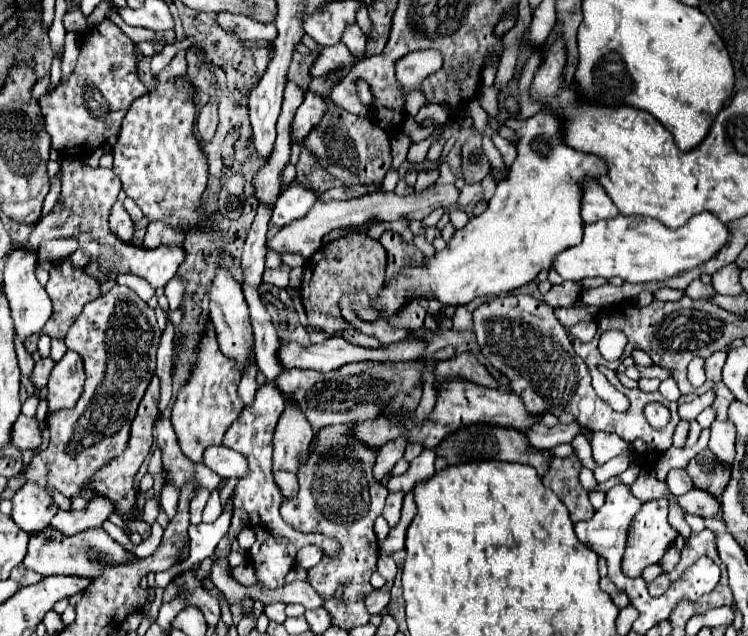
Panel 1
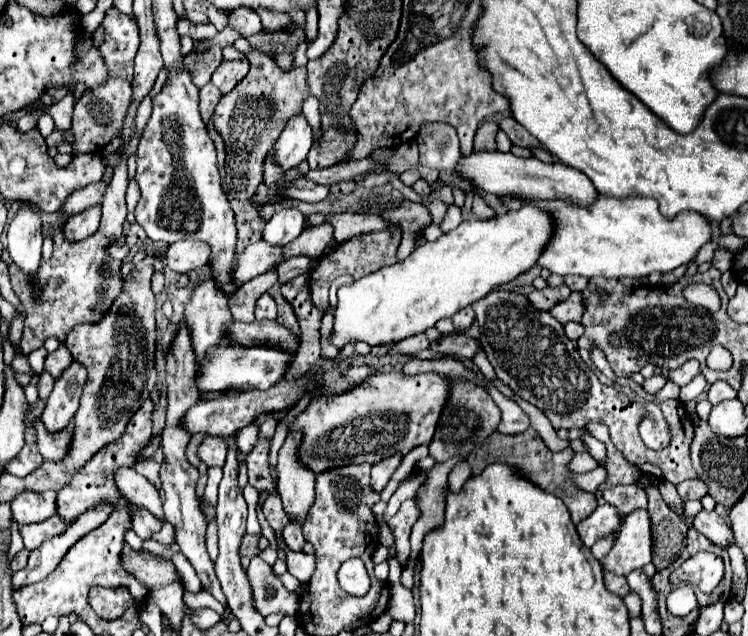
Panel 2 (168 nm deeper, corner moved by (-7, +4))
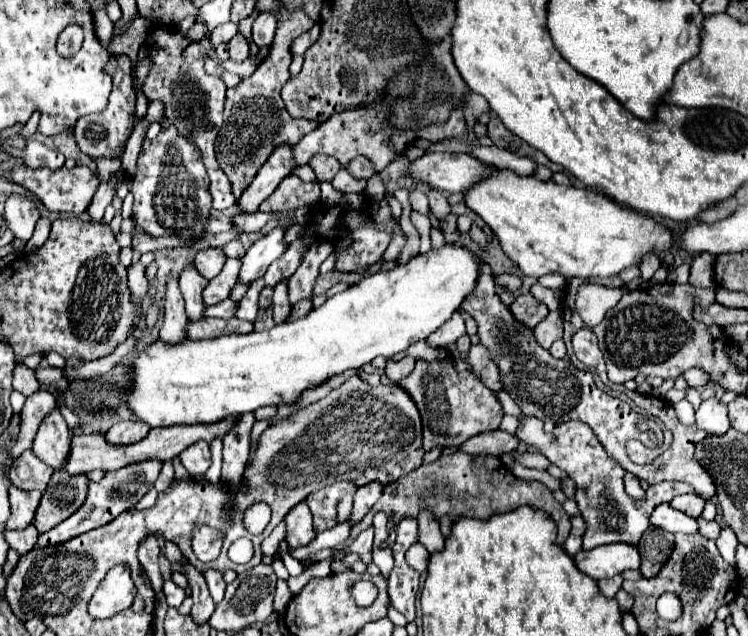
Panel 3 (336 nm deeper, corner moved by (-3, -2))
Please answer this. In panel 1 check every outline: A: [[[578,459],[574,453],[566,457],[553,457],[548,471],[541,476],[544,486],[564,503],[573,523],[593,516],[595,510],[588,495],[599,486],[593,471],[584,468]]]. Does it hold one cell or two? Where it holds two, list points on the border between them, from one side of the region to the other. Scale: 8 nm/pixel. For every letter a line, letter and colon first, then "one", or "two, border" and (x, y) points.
A: two, border (582, 466), (579, 469), (577, 478), (589, 491)

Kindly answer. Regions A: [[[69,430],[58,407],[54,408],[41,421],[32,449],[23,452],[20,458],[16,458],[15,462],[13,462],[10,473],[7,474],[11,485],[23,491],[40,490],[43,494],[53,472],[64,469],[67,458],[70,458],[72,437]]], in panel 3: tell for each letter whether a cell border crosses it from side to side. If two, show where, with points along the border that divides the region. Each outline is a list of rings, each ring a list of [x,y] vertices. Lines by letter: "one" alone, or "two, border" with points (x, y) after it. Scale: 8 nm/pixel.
A: two, border (32, 449), (34, 454), (53, 471)

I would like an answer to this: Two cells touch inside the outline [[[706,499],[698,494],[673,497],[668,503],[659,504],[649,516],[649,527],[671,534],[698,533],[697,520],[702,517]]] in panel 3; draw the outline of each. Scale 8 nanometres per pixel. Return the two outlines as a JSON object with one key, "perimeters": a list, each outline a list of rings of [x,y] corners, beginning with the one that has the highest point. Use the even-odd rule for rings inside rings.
{"perimeters":[[[[683,494],[673,497],[668,503],[673,509],[687,514],[687,517],[698,520],[699,517],[702,517],[705,502],[706,499],[698,494]]],[[[662,503],[653,509],[649,516],[649,527],[665,530],[671,534],[695,534],[698,533],[697,520],[687,517],[684,512],[673,509],[669,503]]]]}

